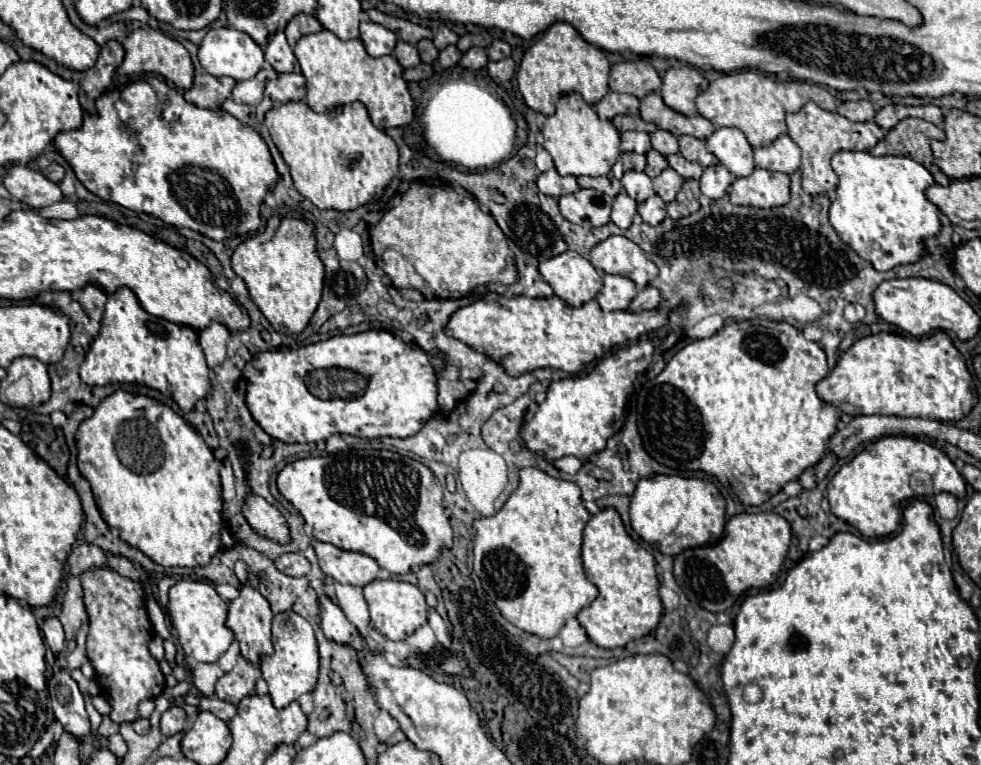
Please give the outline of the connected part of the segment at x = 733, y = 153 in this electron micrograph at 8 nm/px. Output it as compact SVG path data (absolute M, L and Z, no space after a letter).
M734 127L716 129L714 135L706 141L706 145L734 177L746 177L756 167L752 147L740 129Z

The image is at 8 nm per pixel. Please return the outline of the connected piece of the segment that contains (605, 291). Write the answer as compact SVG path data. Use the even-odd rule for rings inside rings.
M604 275L604 287L598 293L596 301L604 311L628 309L630 301L638 293L636 283L624 275Z

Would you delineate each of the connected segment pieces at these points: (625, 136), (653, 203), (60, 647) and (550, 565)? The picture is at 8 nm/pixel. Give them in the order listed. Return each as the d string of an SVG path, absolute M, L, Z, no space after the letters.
M624 131L622 133L622 145L620 145L622 153L634 151L634 153L646 155L650 149L652 149L652 145L650 145L648 133L642 133L642 131Z
M652 195L650 199L646 199L646 203L638 205L638 213L640 213L644 223L658 225L666 217L666 203L658 195Z
M52 617L46 619L42 625L42 633L44 633L44 639L54 655L60 655L66 649L64 629L62 629L62 623L58 619L52 619Z
M530 467L520 471L518 489L496 515L474 521L474 573L480 577L484 591L496 603L502 617L514 627L542 639L552 639L568 619L576 617L582 607L588 607L598 597L598 589L586 579L580 559L582 531L588 519L590 513L582 505L580 487L576 483L554 479Z

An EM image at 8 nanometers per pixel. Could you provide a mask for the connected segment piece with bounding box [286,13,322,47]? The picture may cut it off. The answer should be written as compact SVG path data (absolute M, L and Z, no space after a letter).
M302 13L302 15L296 15L288 23L288 27L286 27L286 39L288 39L290 47L294 47L300 37L304 37L308 33L318 33L318 31L322 31L320 21L314 15L304 15Z

